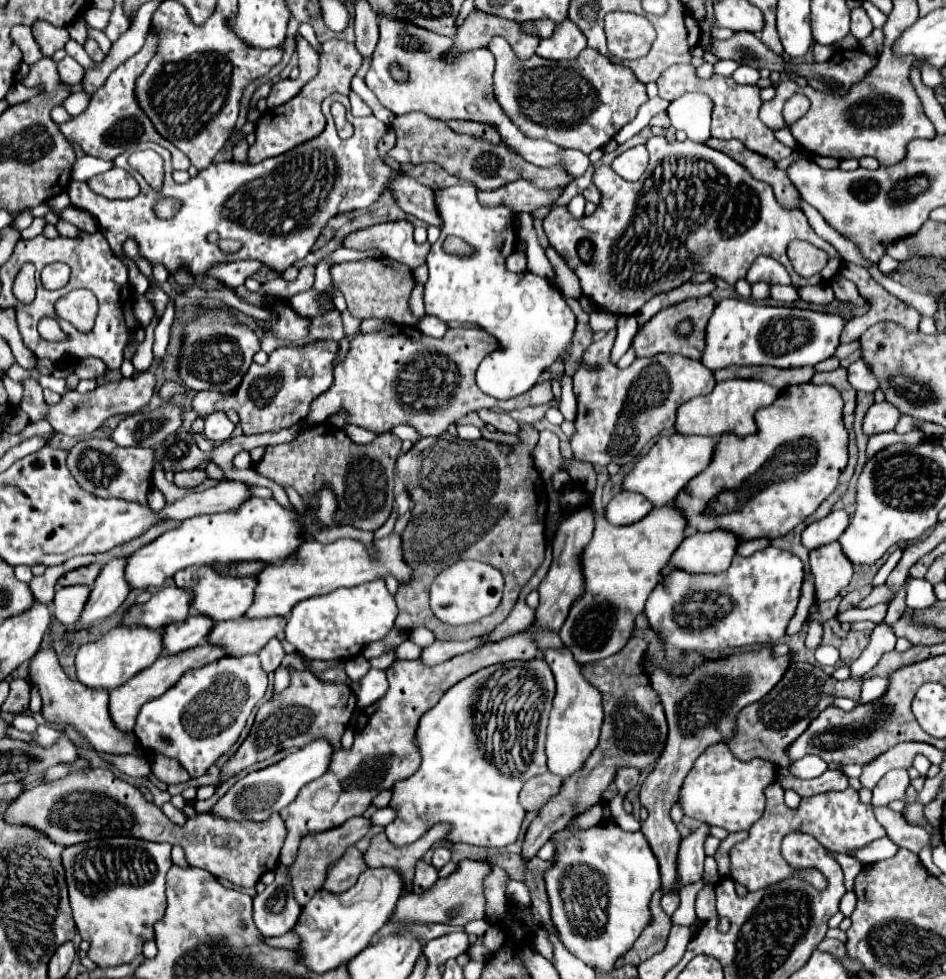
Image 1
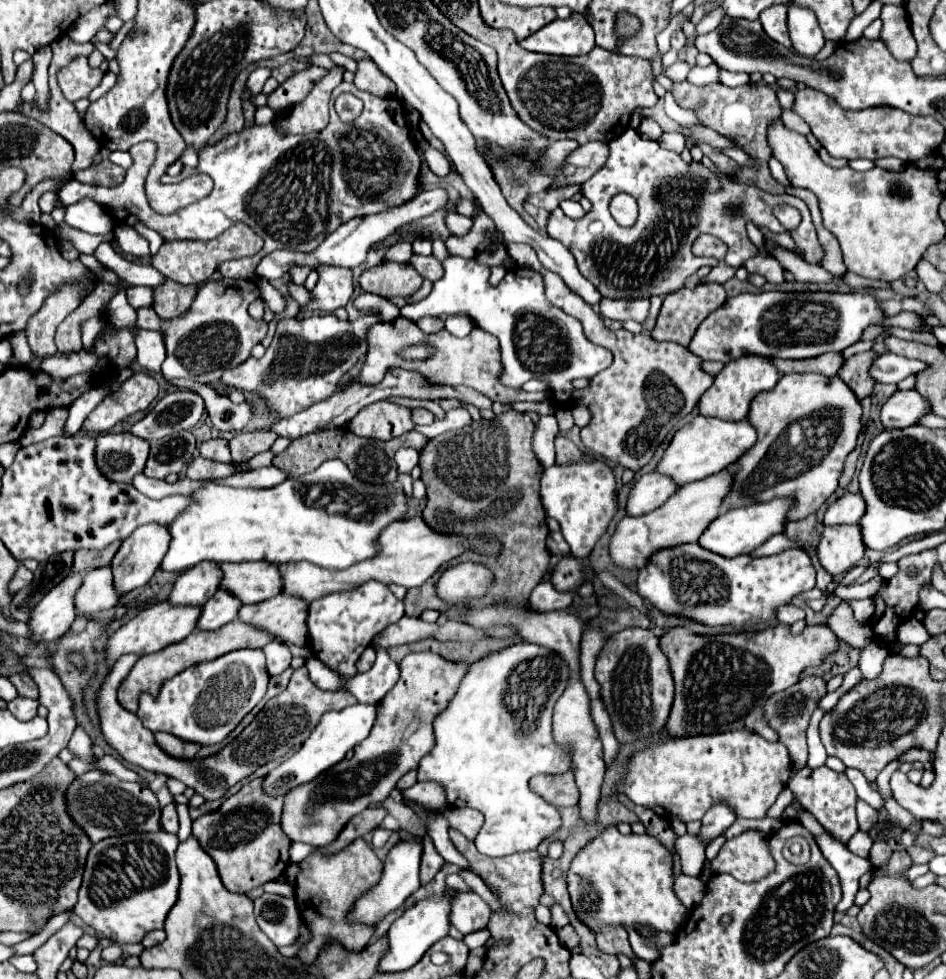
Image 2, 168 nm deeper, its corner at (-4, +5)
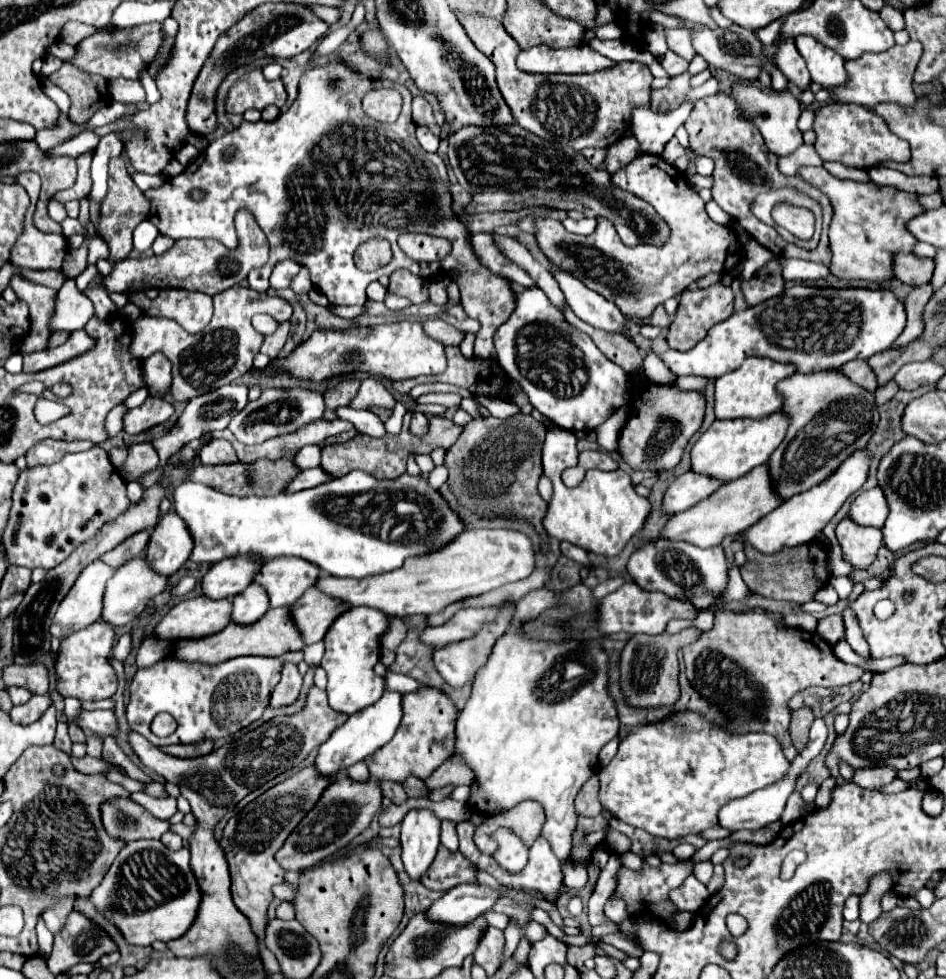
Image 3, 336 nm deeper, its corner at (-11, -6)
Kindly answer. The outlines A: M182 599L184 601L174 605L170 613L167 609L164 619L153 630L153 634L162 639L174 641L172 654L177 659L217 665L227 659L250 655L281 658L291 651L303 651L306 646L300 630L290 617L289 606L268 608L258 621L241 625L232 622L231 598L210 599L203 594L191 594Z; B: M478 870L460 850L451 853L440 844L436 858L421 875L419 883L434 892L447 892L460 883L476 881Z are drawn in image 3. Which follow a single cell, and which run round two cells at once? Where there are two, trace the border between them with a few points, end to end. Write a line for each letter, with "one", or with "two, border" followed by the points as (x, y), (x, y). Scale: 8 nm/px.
A: two, border (231, 622), (220, 630), (206, 636), (180, 638), (174, 641)
B: one

